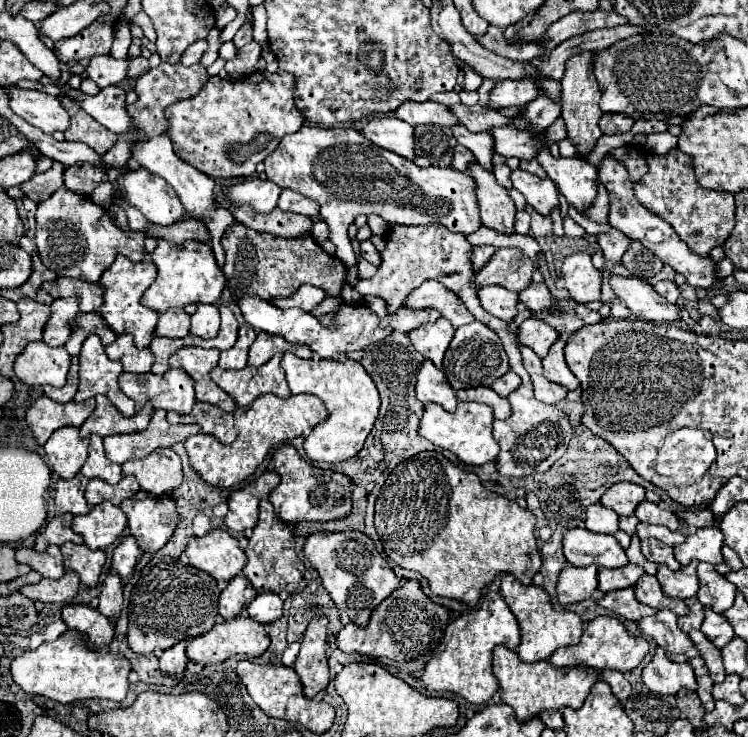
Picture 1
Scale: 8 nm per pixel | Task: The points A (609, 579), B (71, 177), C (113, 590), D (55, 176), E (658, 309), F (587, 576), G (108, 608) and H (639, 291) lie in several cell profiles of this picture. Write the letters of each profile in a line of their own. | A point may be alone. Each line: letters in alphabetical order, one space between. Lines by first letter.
A
B
C G
D
E H
F

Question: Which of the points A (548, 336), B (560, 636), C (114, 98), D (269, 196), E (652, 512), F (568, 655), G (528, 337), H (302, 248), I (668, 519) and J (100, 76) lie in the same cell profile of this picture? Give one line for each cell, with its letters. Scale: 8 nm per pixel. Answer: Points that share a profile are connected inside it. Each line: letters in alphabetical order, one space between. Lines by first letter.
A G
B
C
D
E I
F
H
J

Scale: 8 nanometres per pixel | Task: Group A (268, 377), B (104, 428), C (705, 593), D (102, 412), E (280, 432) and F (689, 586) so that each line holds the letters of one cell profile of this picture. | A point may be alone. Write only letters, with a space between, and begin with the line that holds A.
A
B D
C
E
F

